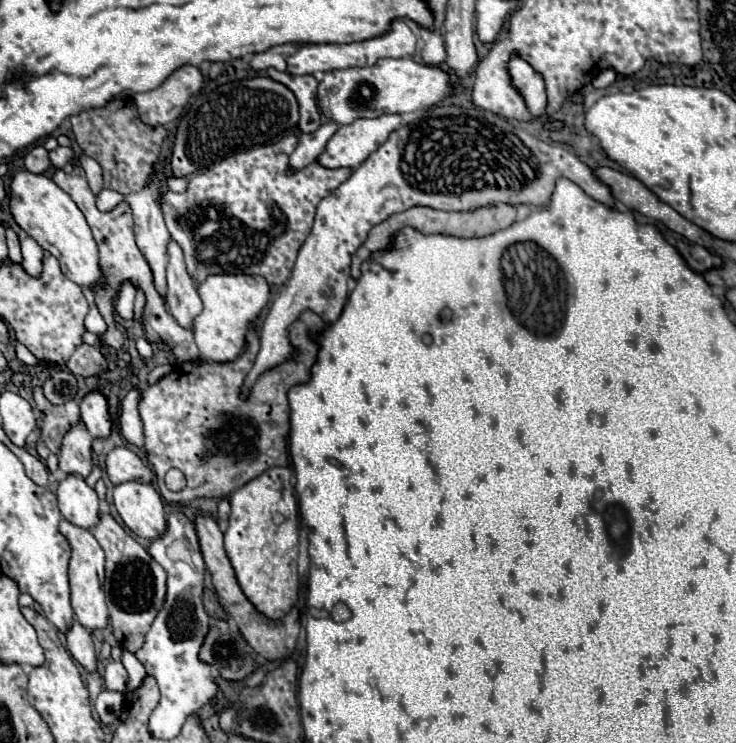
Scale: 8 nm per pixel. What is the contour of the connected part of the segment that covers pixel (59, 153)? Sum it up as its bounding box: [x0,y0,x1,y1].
[49,145,75,169]

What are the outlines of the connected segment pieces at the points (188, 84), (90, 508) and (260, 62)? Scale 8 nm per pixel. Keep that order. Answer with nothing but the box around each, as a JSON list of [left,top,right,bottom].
[[135,65,203,125],[57,475,99,529],[251,43,299,71]]

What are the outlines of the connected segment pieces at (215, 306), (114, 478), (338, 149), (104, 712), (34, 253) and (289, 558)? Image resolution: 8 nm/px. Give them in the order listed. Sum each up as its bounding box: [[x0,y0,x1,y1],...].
[[193,275,271,363],[105,447,153,485],[317,115,401,169],[95,689,123,725],[21,237,43,277],[225,467,299,621]]

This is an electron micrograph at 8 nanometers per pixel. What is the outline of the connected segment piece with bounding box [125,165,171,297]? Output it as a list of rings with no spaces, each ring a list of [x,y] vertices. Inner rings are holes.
[[[155,165],[155,175],[149,187],[145,187],[139,193],[131,193],[125,195],[125,201],[129,203],[129,207],[133,209],[133,221],[135,221],[135,239],[137,239],[137,247],[141,249],[141,253],[145,255],[145,261],[149,263],[151,271],[153,271],[153,285],[157,289],[157,293],[161,297],[167,295],[167,279],[165,279],[165,267],[167,267],[167,245],[171,241],[171,237],[167,235],[167,227],[163,223],[163,213],[159,211],[159,187],[163,185],[165,173],[163,167]]]

